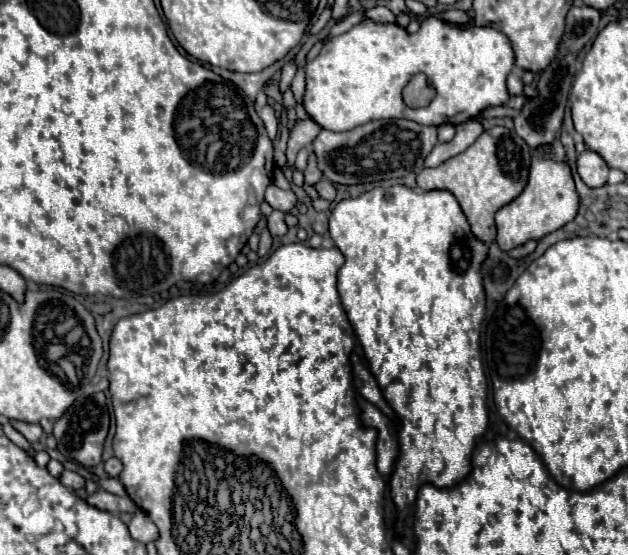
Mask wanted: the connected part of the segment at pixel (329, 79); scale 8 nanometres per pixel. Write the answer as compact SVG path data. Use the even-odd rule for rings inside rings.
M426 16L420 24L420 30L416 34L406 34L406 30L398 24L376 24L372 20L366 20L358 26L354 26L352 30L340 34L340 36L334 36L330 42L324 44L324 48L320 50L318 58L314 58L312 62L306 64L306 94L304 94L304 108L306 112L310 114L310 118L314 122L318 122L322 128L328 128L332 132L346 132L348 128L356 128L360 124L366 124L368 120L388 120L388 118L406 118L406 120L416 120L418 124L432 124L432 126L440 126L440 124L462 124L462 122L468 122L472 120L474 116L478 116L480 112L484 112L486 108L492 108L492 106L504 106L510 98L508 90L506 90L506 76L510 74L510 70L514 68L514 52L512 52L512 46L510 46L510 40L494 30L494 28L478 28L474 24L468 24L468 26L450 26L448 22L440 20L440 18L434 18L434 16ZM414 74L436 74L436 96L434 100L426 106L426 108L410 108L404 104L402 100L402 88L408 84L408 80L414 76Z

